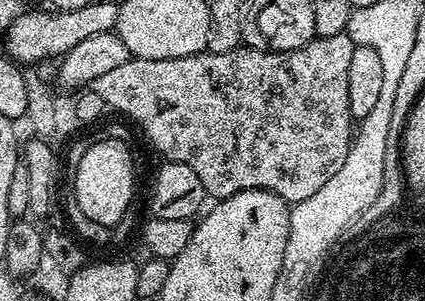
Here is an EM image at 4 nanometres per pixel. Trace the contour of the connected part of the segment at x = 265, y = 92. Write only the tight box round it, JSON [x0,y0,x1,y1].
[91,34,355,204]

